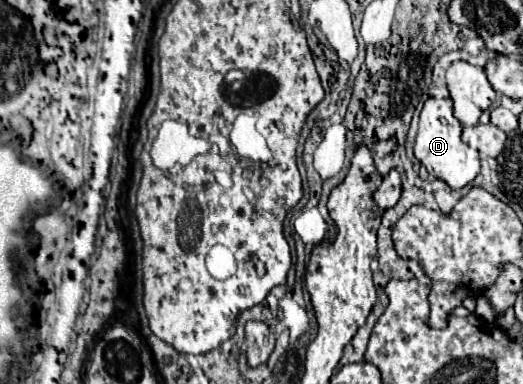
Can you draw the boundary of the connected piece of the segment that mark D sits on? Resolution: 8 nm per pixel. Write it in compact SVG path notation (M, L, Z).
M428 99L420 113L420 127L414 143L416 159L428 169L430 175L444 181L450 189L462 189L474 181L480 173L480 157L478 151L466 145L460 139L462 125L452 115L452 101L450 99Z

